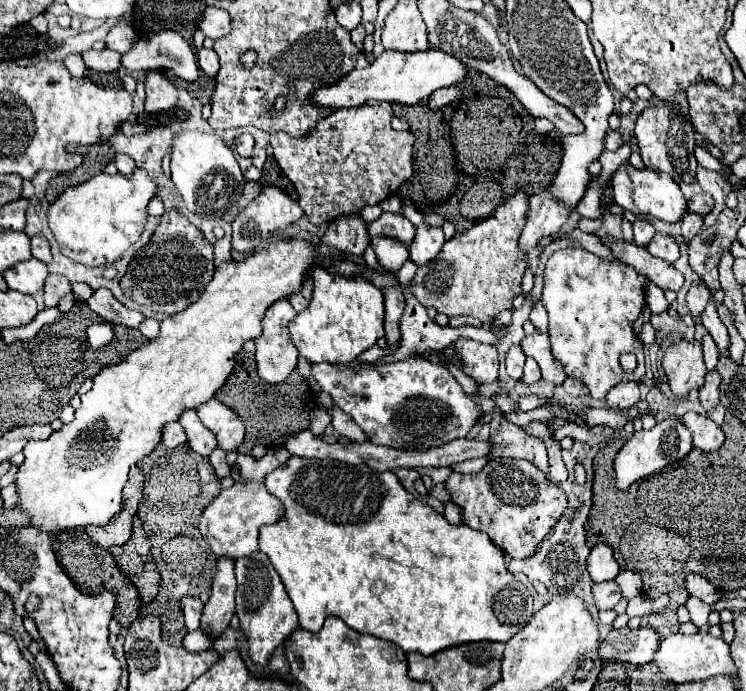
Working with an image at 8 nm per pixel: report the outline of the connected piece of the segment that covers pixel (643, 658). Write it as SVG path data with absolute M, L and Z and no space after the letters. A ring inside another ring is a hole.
M646 627L614 629L600 641L598 655L602 661L624 661L632 665L646 665L658 647L660 637Z

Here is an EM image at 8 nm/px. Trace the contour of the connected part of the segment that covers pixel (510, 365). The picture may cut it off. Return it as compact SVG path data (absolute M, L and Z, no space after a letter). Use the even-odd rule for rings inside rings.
M514 345L514 347L508 351L508 355L506 355L506 371L508 371L508 375L510 375L514 381L520 381L522 369L524 369L524 361L526 361L526 357L524 357L520 345Z

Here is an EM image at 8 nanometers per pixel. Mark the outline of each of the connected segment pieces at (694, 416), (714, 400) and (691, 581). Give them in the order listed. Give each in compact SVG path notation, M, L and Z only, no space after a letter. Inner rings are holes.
M686 413L682 417L684 425L692 431L692 445L700 451L718 451L724 443L724 431L710 421L708 417L702 417L698 413Z
M708 371L706 383L700 389L700 405L706 411L712 411L718 405L718 397L720 397L720 375L718 371Z
M700 575L688 577L688 591L690 591L690 595L702 599L704 603L714 603L714 601L718 601L718 599L722 597L708 581L706 581L704 577L700 577Z

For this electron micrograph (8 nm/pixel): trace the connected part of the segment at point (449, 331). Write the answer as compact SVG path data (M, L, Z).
M408 259L397 272L397 277L400 281L403 294L406 299L406 311L404 311L404 315L402 315L402 325L400 325L400 329L402 329L402 341L400 341L400 345L398 345L398 349L396 349L394 353L390 353L389 355L382 357L381 360L374 363L375 365L385 364L388 362L394 363L394 361L400 361L400 359L406 359L406 357L412 357L412 355L422 355L424 351L430 351L430 349L434 349L434 351L442 351L444 347L448 347L450 343L454 343L458 337L468 337L468 339L476 339L476 341L482 341L482 343L492 343L492 345L496 343L496 337L494 337L490 331L486 331L484 327L462 325L462 327L454 329L454 327L440 327L438 323L430 321L430 317L426 315L424 305L422 305L418 299L414 299L412 293L408 291L410 280L413 279L417 268L417 265Z

